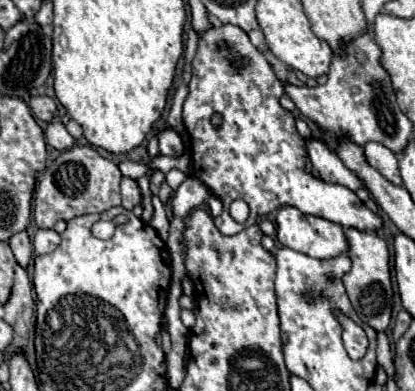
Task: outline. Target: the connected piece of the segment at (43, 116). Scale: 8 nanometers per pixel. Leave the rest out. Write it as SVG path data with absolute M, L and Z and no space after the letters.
M45 95L31 97L31 103L29 103L29 105L31 105L33 115L35 115L37 119L41 119L41 121L51 121L53 115L55 115L55 111L57 111L55 101L49 99L49 97L45 97Z

